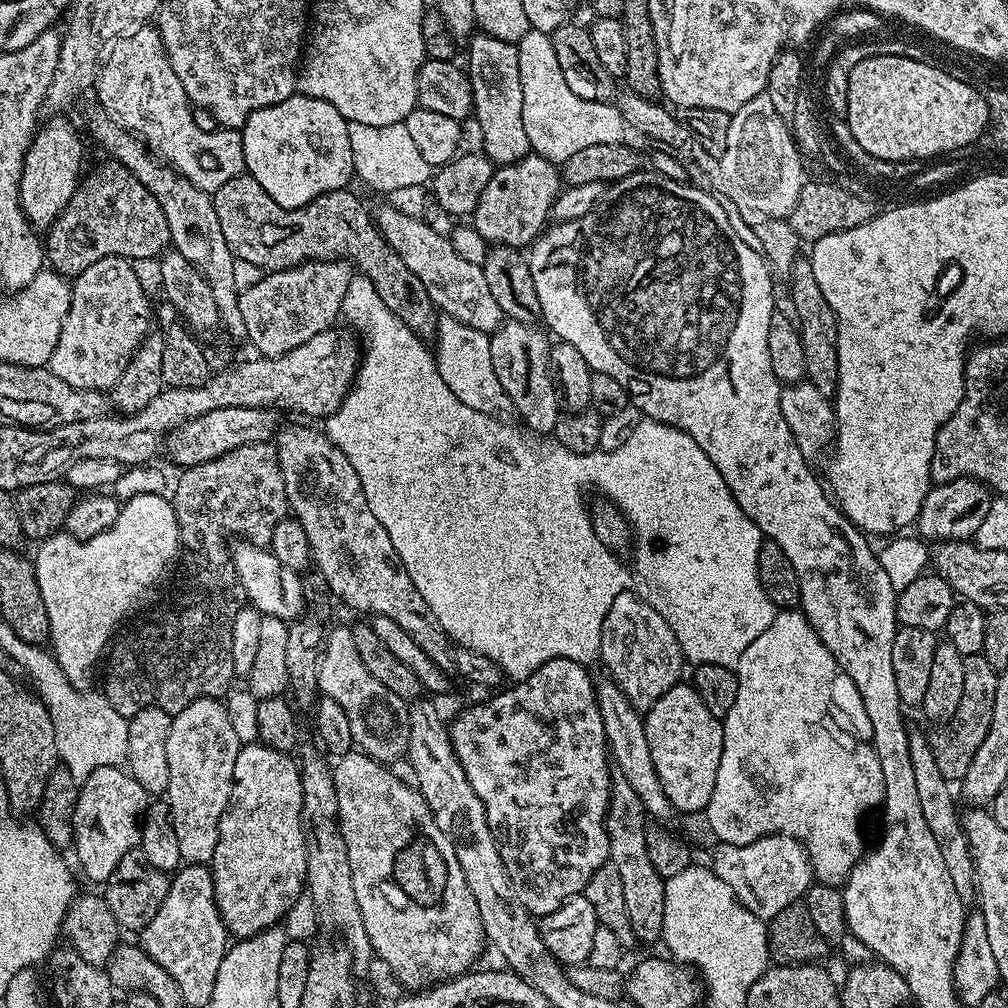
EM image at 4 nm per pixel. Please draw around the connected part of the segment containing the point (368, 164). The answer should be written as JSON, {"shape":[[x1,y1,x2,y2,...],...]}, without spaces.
{"shape":[[349,123,352,171,364,184,377,184,383,190,398,187,427,185,434,175,433,165,422,158,418,145,410,138,410,130,402,124,392,126,362,126]]}

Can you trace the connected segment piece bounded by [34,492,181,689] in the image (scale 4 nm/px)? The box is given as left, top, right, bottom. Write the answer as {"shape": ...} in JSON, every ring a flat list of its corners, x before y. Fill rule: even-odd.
{"shape":[[155,492,154,494,138,494,137,497,130,497,129,500,123,501,120,505,120,513,118,514,118,522,114,522,114,526,110,526,110,530,102,530,102,534,94,534,94,538,86,538,79,540,74,538,69,532,63,530,52,533,46,540,39,541,40,548,34,555,34,563,36,566,36,581,38,582,38,590,42,594,42,602,46,606,46,618,48,619,48,639,50,651,54,659,57,660,58,666,65,672,66,678,79,689,87,689,88,684,92,680,92,667,100,660,100,655,105,655,106,649,109,647,110,641,117,635,116,627,139,606,144,600,144,595,159,582,164,576,164,571,168,568,168,563,175,558,176,552,181,551,180,546,180,527,178,526,178,518,176,512,172,508,171,499,167,495]]}

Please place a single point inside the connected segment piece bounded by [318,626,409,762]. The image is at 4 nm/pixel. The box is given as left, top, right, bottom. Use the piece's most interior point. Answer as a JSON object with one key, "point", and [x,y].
{"point":[378,718]}

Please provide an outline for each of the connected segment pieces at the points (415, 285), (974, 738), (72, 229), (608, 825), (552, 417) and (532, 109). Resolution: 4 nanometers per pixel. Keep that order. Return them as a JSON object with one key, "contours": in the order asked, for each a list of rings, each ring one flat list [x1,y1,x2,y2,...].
{"contours":[[[241,174,230,178,230,182,225,182,217,192,211,193,214,202,214,210,218,210,218,222,222,226,222,235,226,237,226,246,230,246,233,256,238,260,254,262,254,266,263,270,265,273,277,272,283,268,292,268,295,264,302,264,305,260,317,258,343,258,352,265,359,275,368,279,374,286,378,298,410,330,421,338,428,338,436,331,438,323,438,312,434,307,430,294,426,294,426,286,412,271,406,270,402,258,392,251,384,243,384,237,377,230,374,223,373,213,368,212,368,208,352,193,348,188,339,188,333,192,322,194,314,198,306,206,301,208,283,208,258,186,254,177]],[[983,654,964,657,966,682,962,682,962,702,958,702,958,710,954,710,954,718,943,721,936,733,931,733,934,759,938,762,938,770,942,770,945,780,949,782,963,781,966,770,970,770,970,762,974,762,974,754,978,746,986,738,986,730,990,730,990,718,994,718,994,694,998,690,998,673,990,662,986,662]],[[111,158,105,161,81,179,64,213,47,229,46,260,51,271,62,277,74,278,86,266,94,266,107,256,122,256,133,262,155,261,169,251,172,243,158,198,126,166]],[[622,775,612,777,612,793,608,799,608,813,604,819,604,828,608,832,608,858,618,870,618,878,622,878,622,898,624,913,630,922,630,930,637,941,644,944,657,943,663,934,663,911,665,903,665,877,654,870,654,862,650,862,650,854,646,846,646,834,650,824,642,806,642,798,634,794,634,786]],[[505,319,504,323,491,333,490,362,494,362,494,374,498,374,498,382,502,382,502,390,506,390,515,415,518,414,524,419,523,427,529,433,552,434,555,433,556,423,562,415,562,401,548,362,550,340,543,331,540,333,540,330,535,324]],[[528,31,516,44,518,50,518,74,522,78,522,126,526,130,528,147,535,155,553,162,562,162,586,146,599,146,601,142,621,142,625,139,626,125,619,107,602,100,587,100,574,94,572,85,562,78,562,66,554,54,552,37,547,32]]]}

